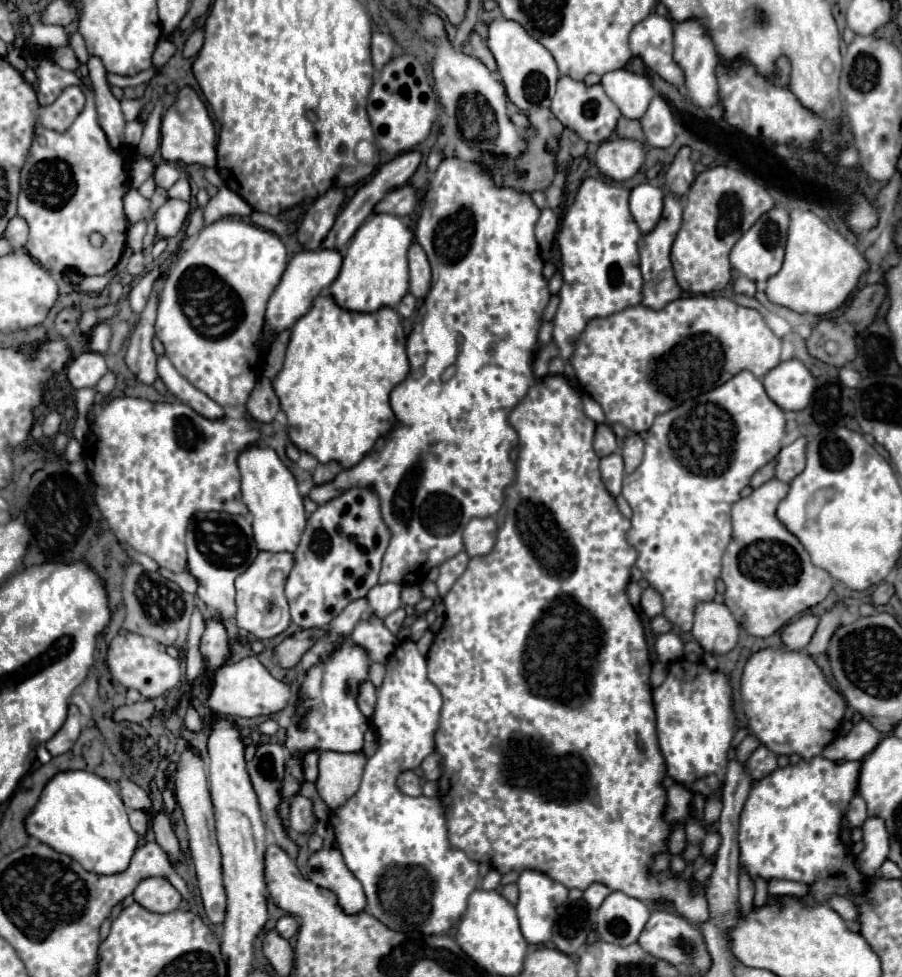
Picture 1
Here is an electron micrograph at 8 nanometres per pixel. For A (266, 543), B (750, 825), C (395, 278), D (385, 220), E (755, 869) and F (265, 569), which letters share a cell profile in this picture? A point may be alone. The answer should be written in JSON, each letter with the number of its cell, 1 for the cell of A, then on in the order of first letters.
{"A":1,"B":2,"C":3,"D":3,"E":2,"F":4}

